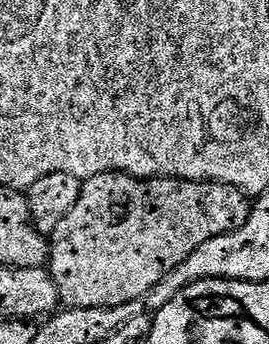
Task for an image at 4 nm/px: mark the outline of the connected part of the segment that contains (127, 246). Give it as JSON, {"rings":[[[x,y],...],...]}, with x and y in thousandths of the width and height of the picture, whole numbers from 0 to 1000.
{"rings":[[[450,500],[364,506],[349,517],[316,520],[297,558],[297,581],[283,581],[268,616],[253,616],[253,628],[238,628],[238,640],[223,640],[223,651],[208,651],[197,680],[182,683],[178,692],[186,706],[178,782],[216,840],[216,875],[234,892],[264,901],[283,895],[401,895],[413,901],[446,884],[524,878],[539,869],[543,855],[602,817],[610,802],[625,802],[647,779],[680,767],[684,756],[699,756],[699,744],[710,744],[714,733],[729,730],[743,712],[770,706],[788,689],[892,666],[922,640],[933,602],[933,578],[896,552],[881,552],[874,541],[836,541],[814,529],[703,529],[665,517],[494,517],[487,506]]]}

